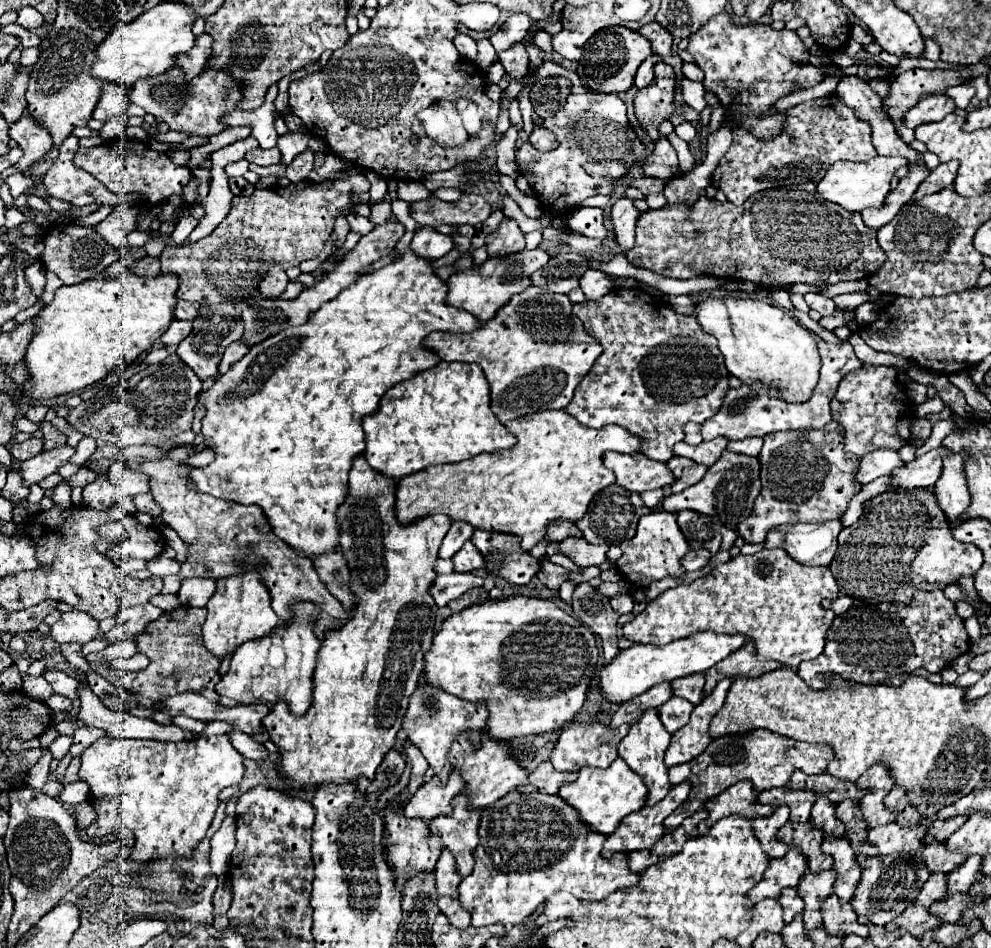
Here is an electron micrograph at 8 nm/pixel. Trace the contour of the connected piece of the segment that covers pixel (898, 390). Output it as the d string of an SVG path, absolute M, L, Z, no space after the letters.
M863 365L863 369L851 373L839 383L839 389L831 401L833 421L845 429L845 451L863 457L875 449L899 451L911 441L911 401L905 389L897 381L895 367Z

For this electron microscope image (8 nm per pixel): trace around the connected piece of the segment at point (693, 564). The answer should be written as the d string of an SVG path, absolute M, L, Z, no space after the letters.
M699 549L699 551L689 551L685 557L683 557L683 569L685 571L699 571L703 569L711 559L711 553L707 549Z

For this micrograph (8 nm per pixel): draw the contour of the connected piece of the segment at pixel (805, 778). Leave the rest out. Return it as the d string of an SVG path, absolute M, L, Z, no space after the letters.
M795 771L791 775L791 781L787 787L789 789L811 789L817 793L825 793L835 803L841 803L843 799L859 801L859 797L863 797L863 789L859 789L855 783L851 783L847 779L839 779L829 773L807 775L803 771Z

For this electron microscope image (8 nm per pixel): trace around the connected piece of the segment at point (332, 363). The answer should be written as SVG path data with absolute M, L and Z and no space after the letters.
M407 231L397 247L395 247L395 261L373 271L367 273L363 277L359 277L359 281L355 281L353 285L349 285L347 289L343 289L343 293L339 293L339 297L335 297L331 303L323 305L319 311L315 311L307 323L303 323L301 327L289 327L283 329L281 333L277 333L275 337L269 337L267 341L253 345L251 351L237 363L233 363L233 367L229 369L229 373L221 375L213 389L207 393L201 393L201 401L207 407L207 415L203 417L203 435L205 435L205 445L215 449L215 461L207 467L195 469L191 471L191 479L195 483L195 487L199 487L199 491L215 495L219 499L229 499L235 503L255 503L263 509L263 513L267 515L271 527L275 533L279 533L279 537L289 543L293 549L297 549L301 555L307 557L315 557L327 551L337 549L337 533L339 533L339 525L335 521L335 509L339 507L339 501L343 501L343 497L347 495L347 475L351 469L351 461L355 455L365 451L365 435L361 429L361 419L369 413L377 411L379 399L381 395L393 387L395 383L403 381L403 379L411 379L415 373L425 371L435 367L437 363L441 363L441 357L435 357L435 353L431 349L427 349L423 345L425 335L429 335L431 331L449 331L449 333L469 333L481 327L481 321L477 321L469 311L463 309L455 309L449 307L445 303L447 297L447 285L435 275L435 269L431 265L429 259L423 259L419 255L415 255L409 249L409 241L405 241L405 237L411 237L411 231Z

